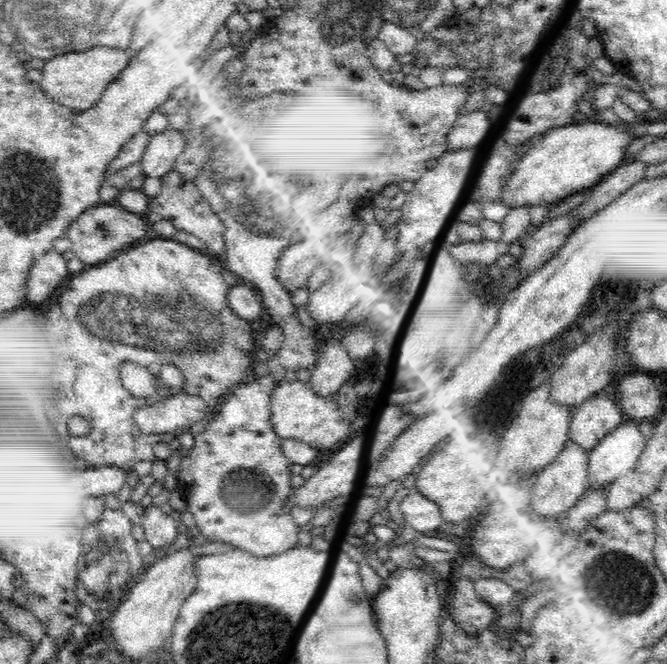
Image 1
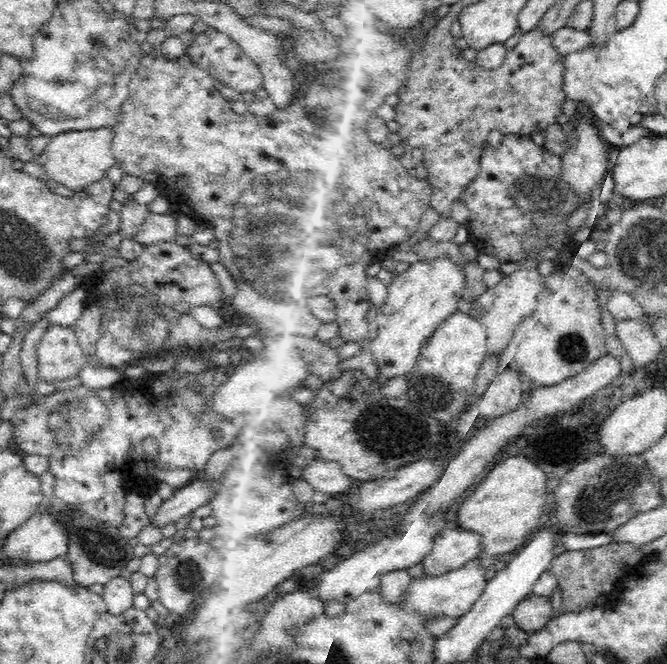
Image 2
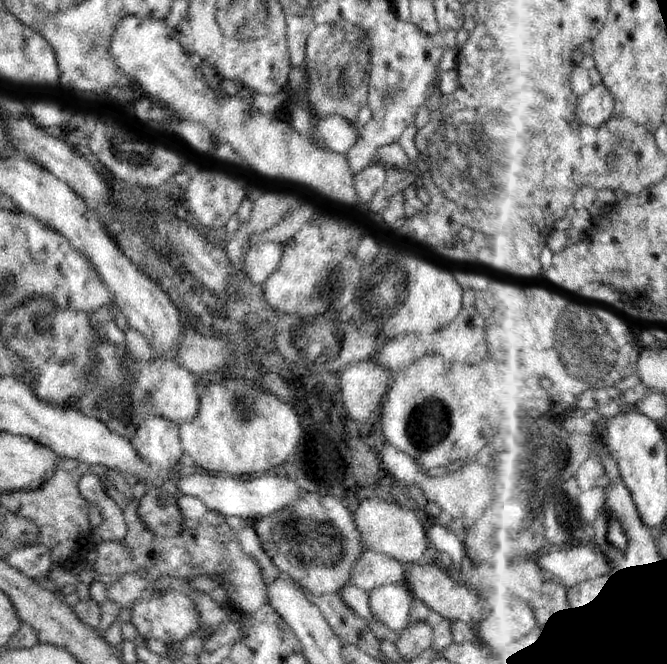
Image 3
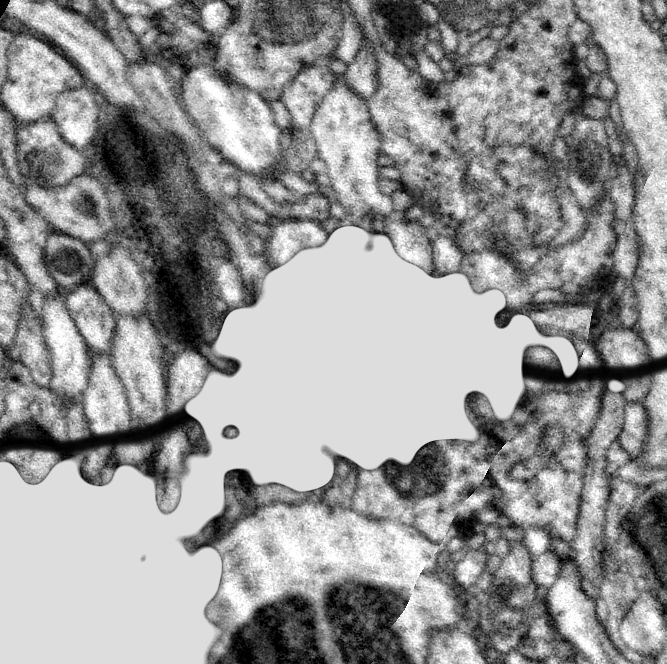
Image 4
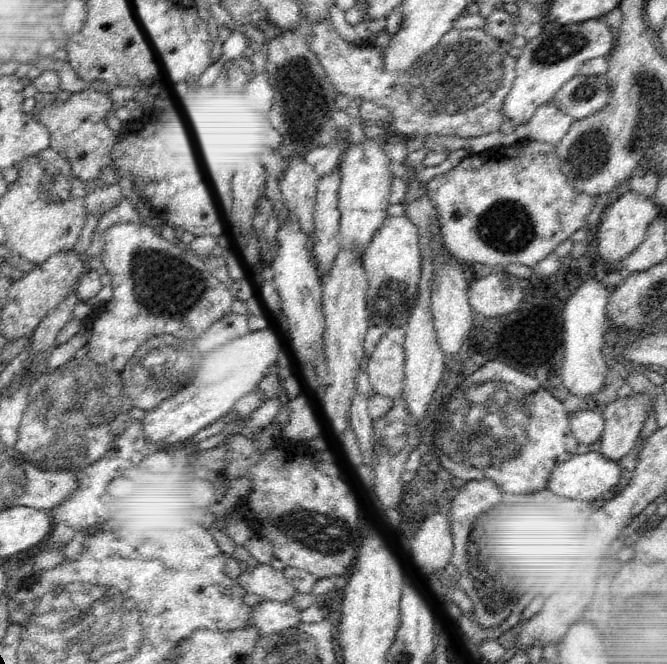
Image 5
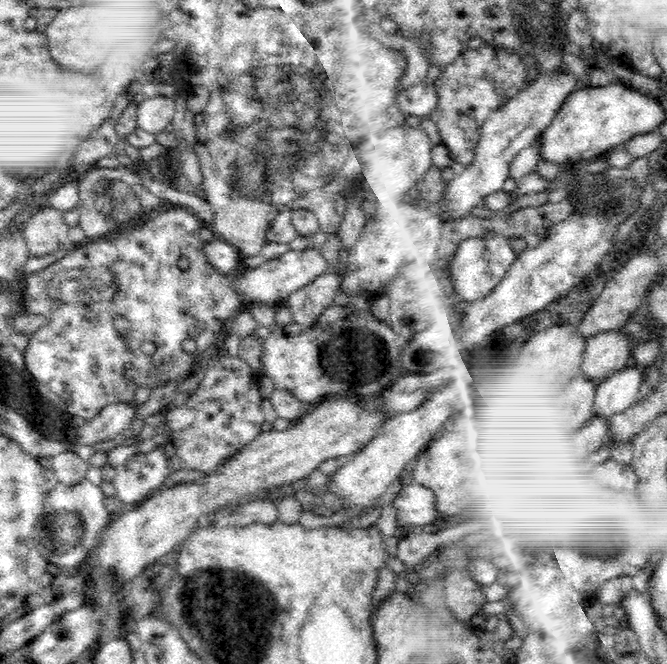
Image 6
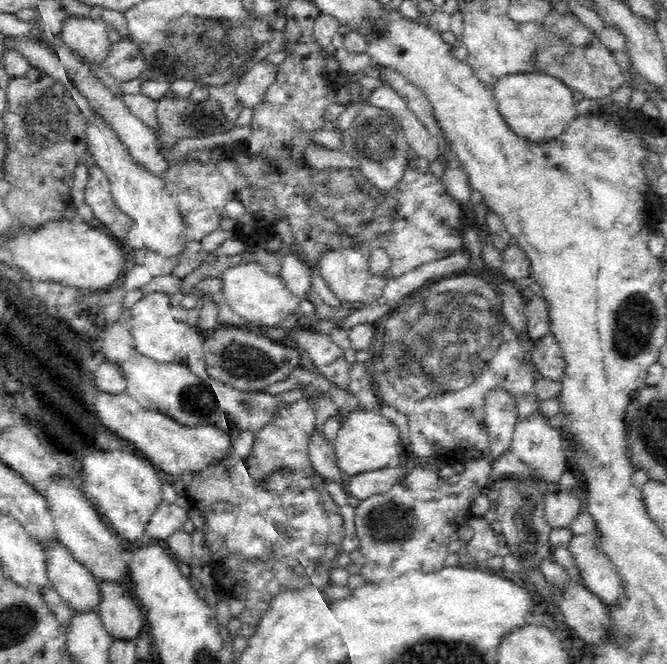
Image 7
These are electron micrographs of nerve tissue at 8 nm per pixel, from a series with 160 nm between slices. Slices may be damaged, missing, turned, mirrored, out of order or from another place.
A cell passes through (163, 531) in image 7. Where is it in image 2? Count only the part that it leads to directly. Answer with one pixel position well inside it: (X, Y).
(453, 548)

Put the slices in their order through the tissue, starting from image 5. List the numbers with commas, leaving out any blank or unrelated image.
5, 3, 2, 6, 1, 4, 7

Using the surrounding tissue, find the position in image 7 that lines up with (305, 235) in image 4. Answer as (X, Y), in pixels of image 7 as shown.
(155, 307)

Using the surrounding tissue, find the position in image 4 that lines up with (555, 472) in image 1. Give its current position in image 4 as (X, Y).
(108, 364)

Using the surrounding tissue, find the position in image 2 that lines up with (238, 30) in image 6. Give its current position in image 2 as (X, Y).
(238, 137)

